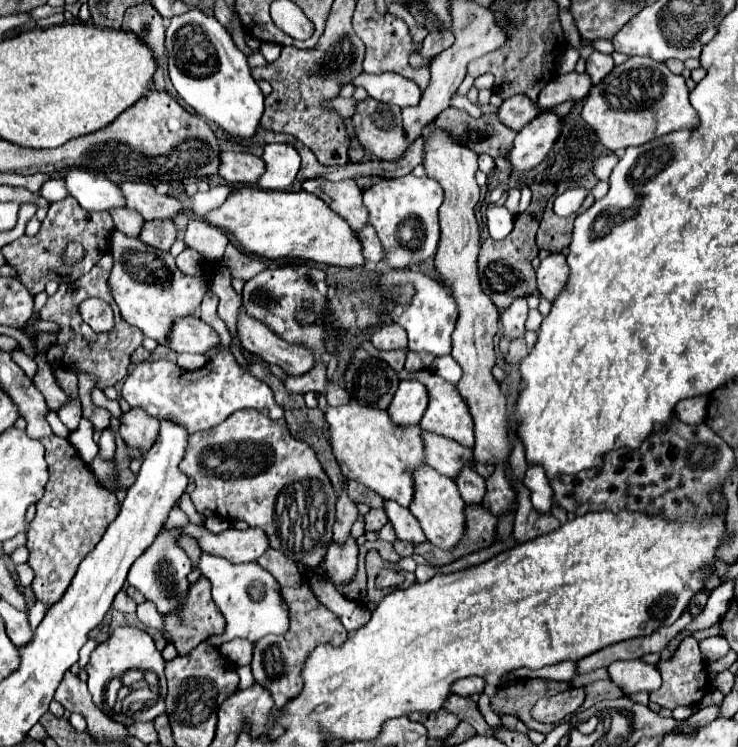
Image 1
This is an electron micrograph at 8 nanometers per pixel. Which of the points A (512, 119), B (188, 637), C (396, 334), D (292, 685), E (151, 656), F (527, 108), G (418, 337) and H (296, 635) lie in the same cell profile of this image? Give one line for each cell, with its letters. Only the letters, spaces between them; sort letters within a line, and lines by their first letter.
A F
B
C
D H
E
G

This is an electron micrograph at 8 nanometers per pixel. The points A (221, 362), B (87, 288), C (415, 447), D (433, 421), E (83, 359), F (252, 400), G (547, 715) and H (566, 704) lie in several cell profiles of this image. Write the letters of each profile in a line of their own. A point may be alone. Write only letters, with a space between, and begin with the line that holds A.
A F
B E
C
D
G H

